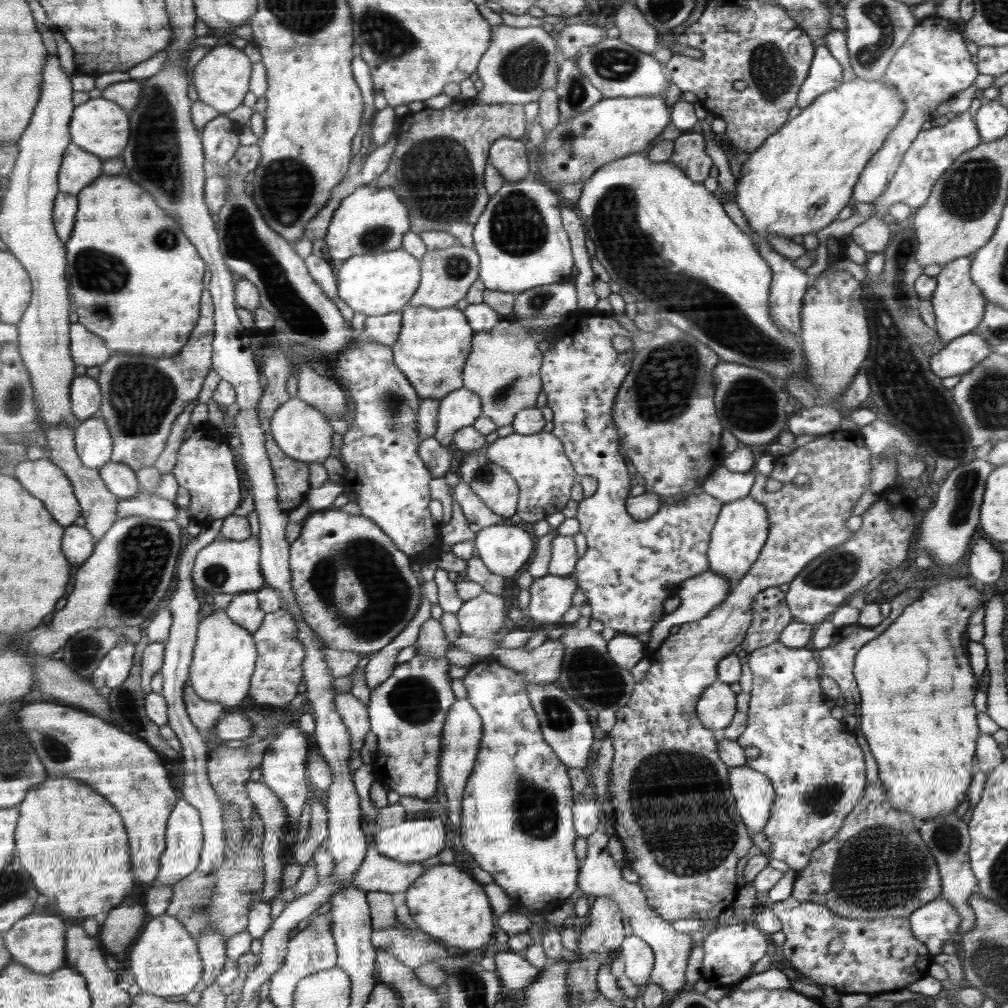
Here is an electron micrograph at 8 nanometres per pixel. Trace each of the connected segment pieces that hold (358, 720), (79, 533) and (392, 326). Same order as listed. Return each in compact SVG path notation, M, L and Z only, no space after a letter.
M352 693L337 694L335 704L343 717L344 724L347 725L348 732L351 733L352 745L356 750L360 750L364 744L366 734L370 732L370 722L368 718L368 708L355 698Z
M72 525L67 527L64 536L64 553L72 566L82 566L91 560L97 548L96 537L85 526Z
M401 311L366 317L364 330L357 336L358 344L378 342L392 347L400 333L402 324Z

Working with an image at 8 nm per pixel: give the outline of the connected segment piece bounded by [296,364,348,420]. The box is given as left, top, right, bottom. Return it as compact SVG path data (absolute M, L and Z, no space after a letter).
M306 364L297 366L298 389L296 397L307 401L309 405L319 409L320 412L327 413L328 416L344 419L346 404L344 404L344 390L336 386L334 378L320 378L312 368Z

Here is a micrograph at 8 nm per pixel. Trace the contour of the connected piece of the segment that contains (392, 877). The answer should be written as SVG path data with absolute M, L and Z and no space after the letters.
M374 833L371 836L370 850L364 864L352 875L352 884L360 886L367 894L373 891L380 892L406 892L410 883L414 882L425 871L422 864L408 864L396 862L392 858L382 856L376 850L374 842Z

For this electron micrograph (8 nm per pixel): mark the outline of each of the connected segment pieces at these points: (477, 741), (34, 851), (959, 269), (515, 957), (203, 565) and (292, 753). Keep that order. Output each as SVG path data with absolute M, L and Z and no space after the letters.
M466 699L456 700L455 706L452 706L451 712L447 716L447 724L444 726L439 766L440 780L443 781L448 798L448 818L451 822L450 826L455 830L459 830L460 823L462 823L463 795L466 792L468 779L471 778L472 771L478 760L482 740L483 720L478 710Z
M74 778L48 780L28 793L27 798L18 806L22 820L18 828L17 852L24 868L32 872L40 892L50 896L50 906L54 906L60 914L78 918L90 918L118 908L126 896L134 892L136 876L132 866L131 839L124 826L124 816L116 810L116 806L92 786Z
M967 256L954 259L942 266L942 270L936 276L936 289L929 301L935 314L934 331L938 334L941 344L948 345L959 336L974 332L975 328L983 322L984 314L987 312L987 298L983 296L983 290L972 280L971 264L972 260Z
M505 947L493 953L493 957L496 963L495 971L499 972L500 980L503 981L506 988L512 990L530 986L534 978L538 976L538 972L542 972L541 968L532 966L520 954Z
M260 536L240 541L222 538L212 542L197 556L192 573L195 584L213 595L228 593L236 596L246 591L259 591L266 585L260 564L261 546Z
M288 725L276 738L270 743L266 754L263 756L263 762L260 763L262 781L268 785L268 788L278 796L287 810L287 820L298 830L300 820L300 810L304 806L304 800L308 796L308 784L306 784L306 758L308 758L308 738L302 734L296 725Z

